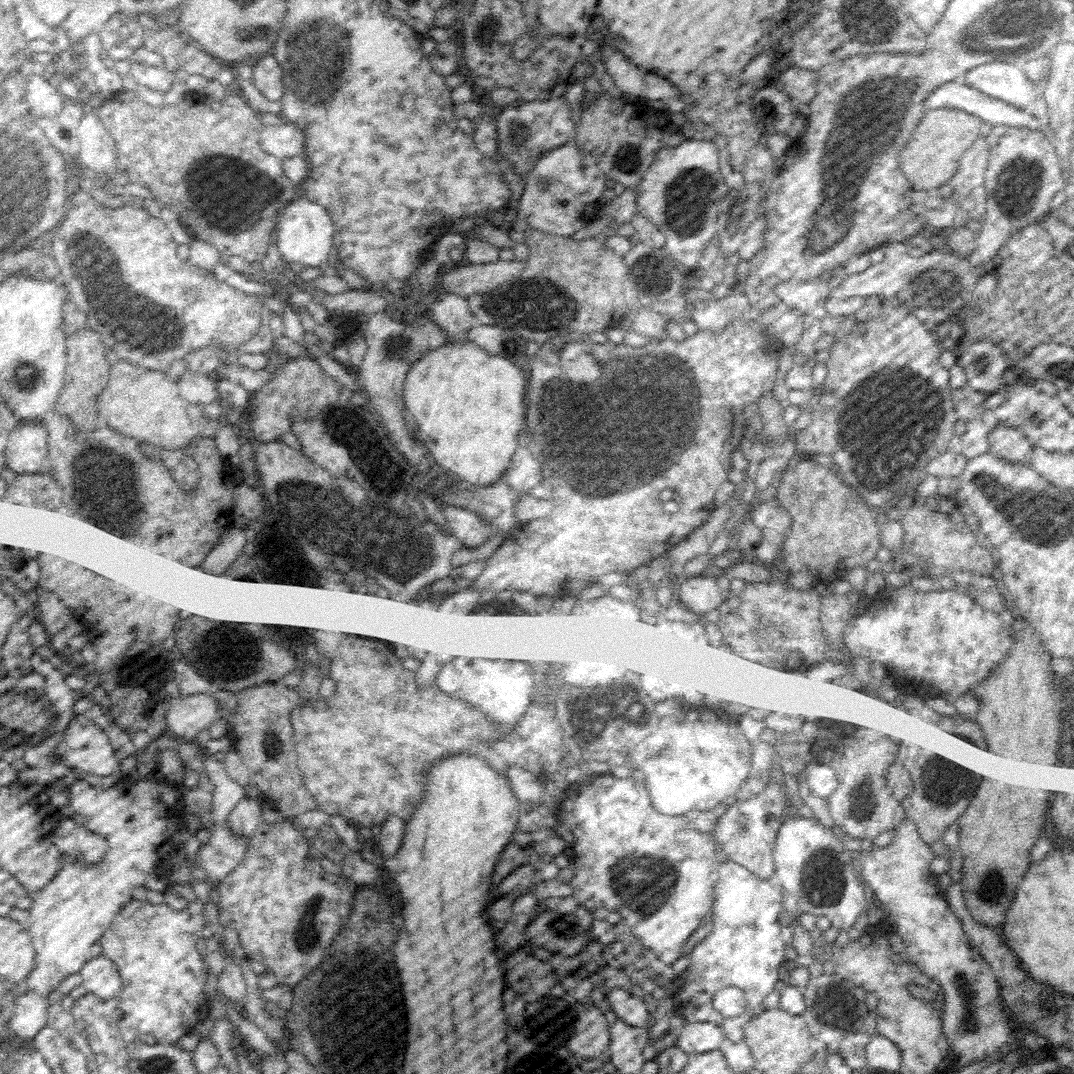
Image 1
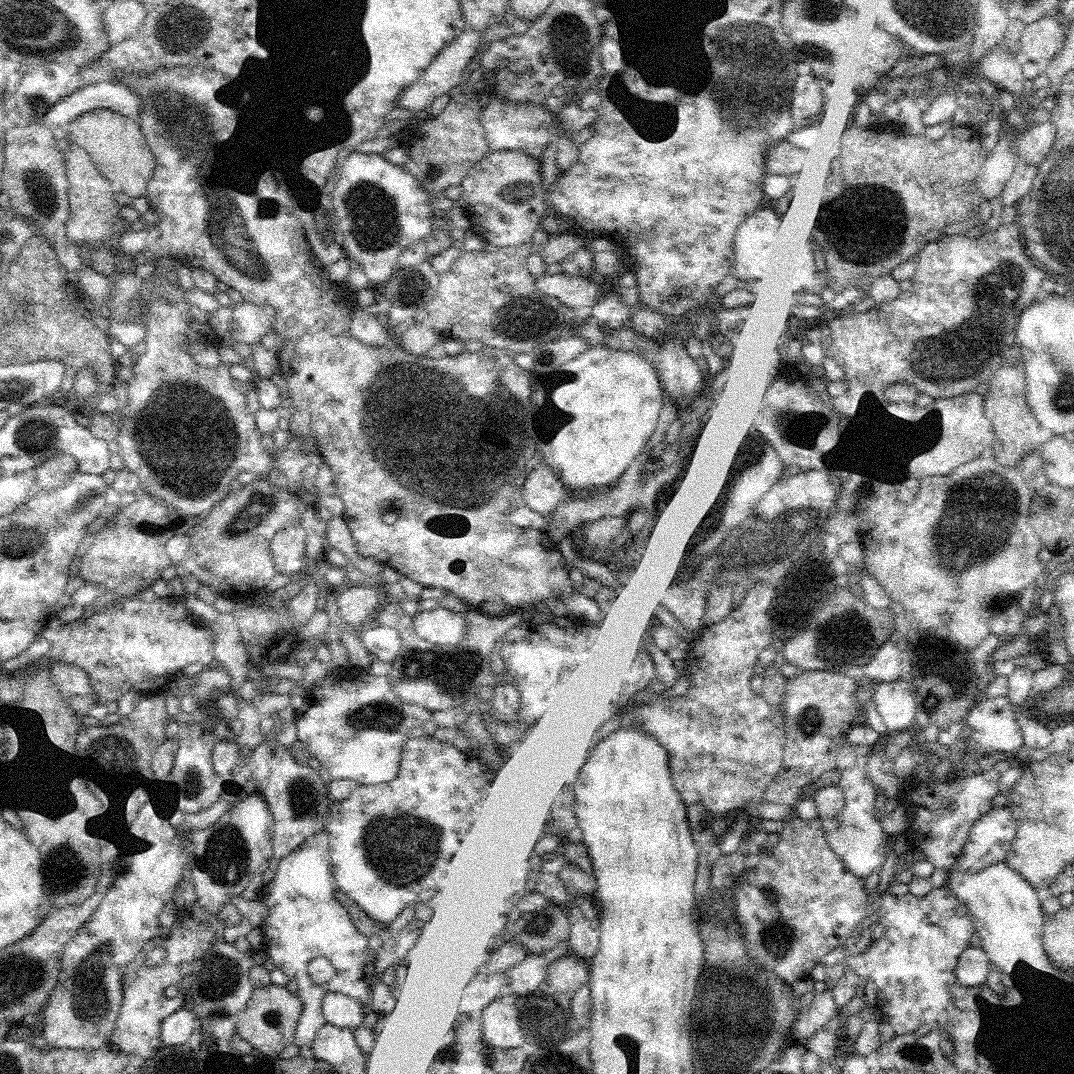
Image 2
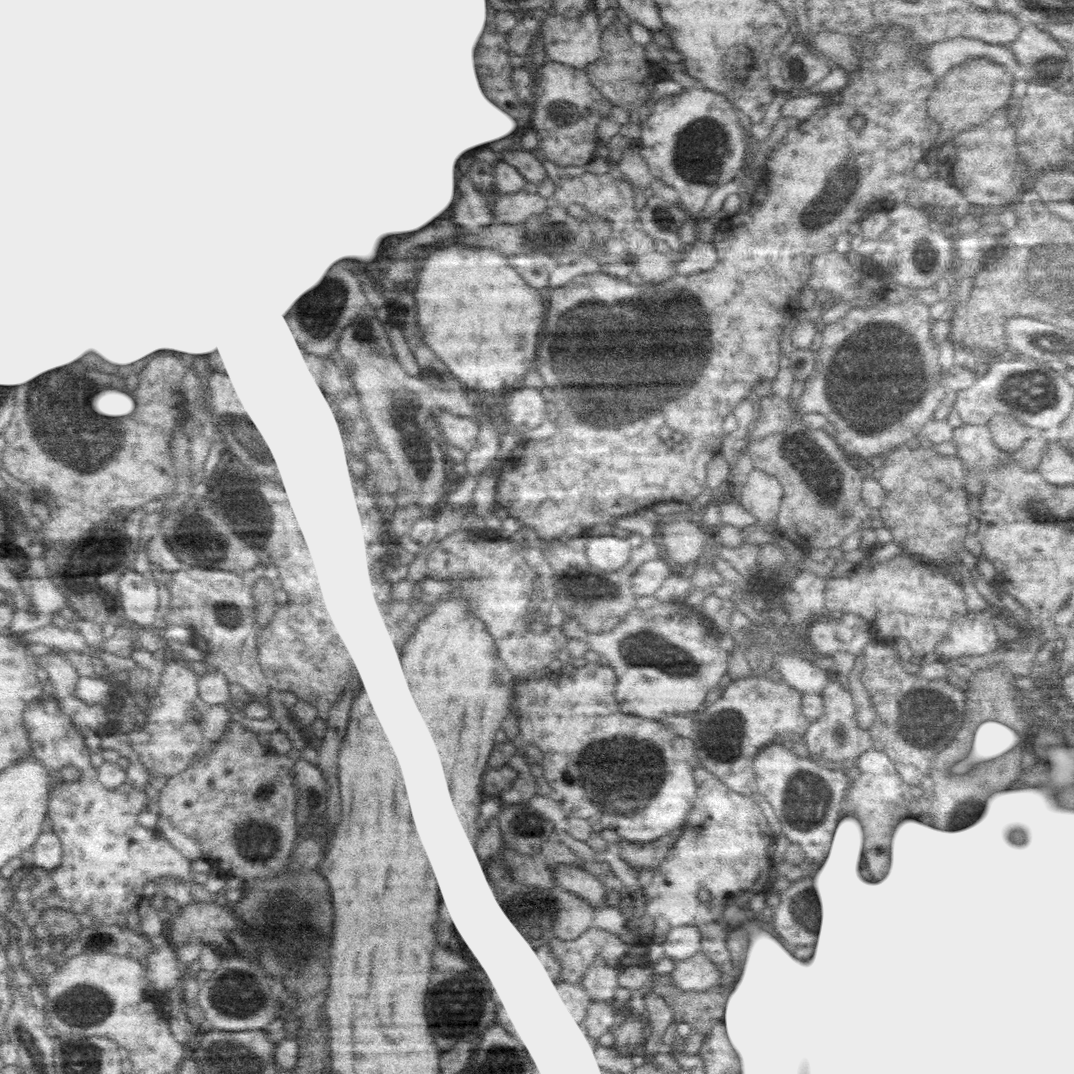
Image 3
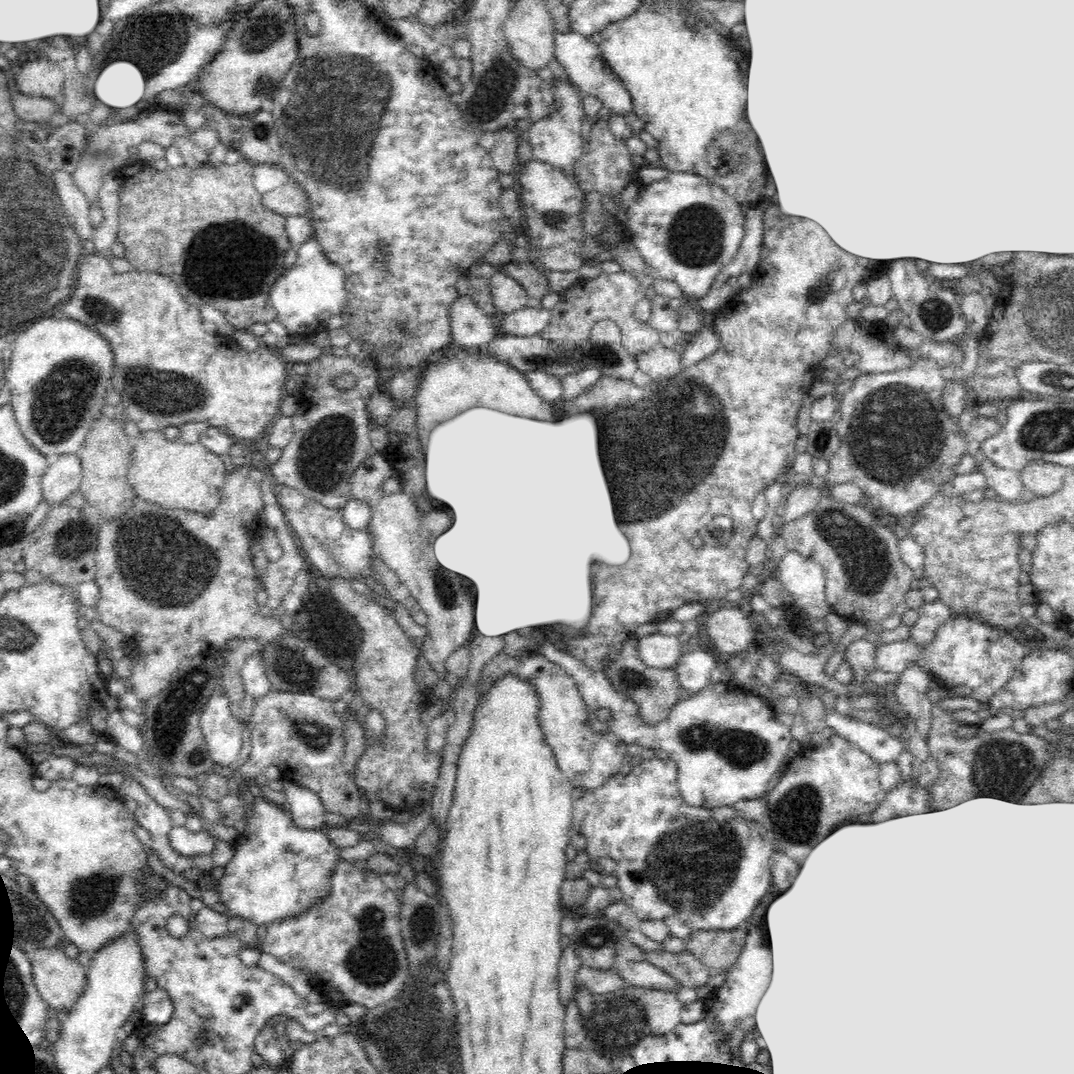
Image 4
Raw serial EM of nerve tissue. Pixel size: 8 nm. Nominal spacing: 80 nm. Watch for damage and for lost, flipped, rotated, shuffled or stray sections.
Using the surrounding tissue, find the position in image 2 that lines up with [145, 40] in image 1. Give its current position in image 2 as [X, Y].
[940, 76]

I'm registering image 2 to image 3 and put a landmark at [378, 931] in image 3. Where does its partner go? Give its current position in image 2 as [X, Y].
[648, 1024]

